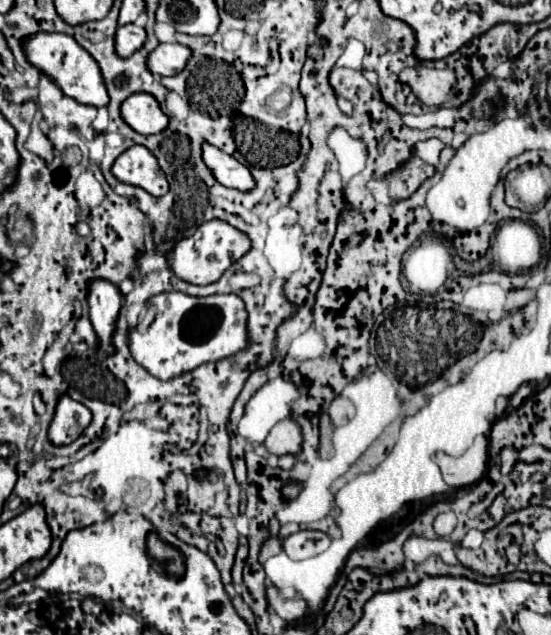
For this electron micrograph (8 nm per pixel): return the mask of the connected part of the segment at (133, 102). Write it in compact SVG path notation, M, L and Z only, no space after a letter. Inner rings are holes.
M136 93L122 103L124 121L142 135L160 133L168 127L170 119L160 109L160 103L150 93Z

